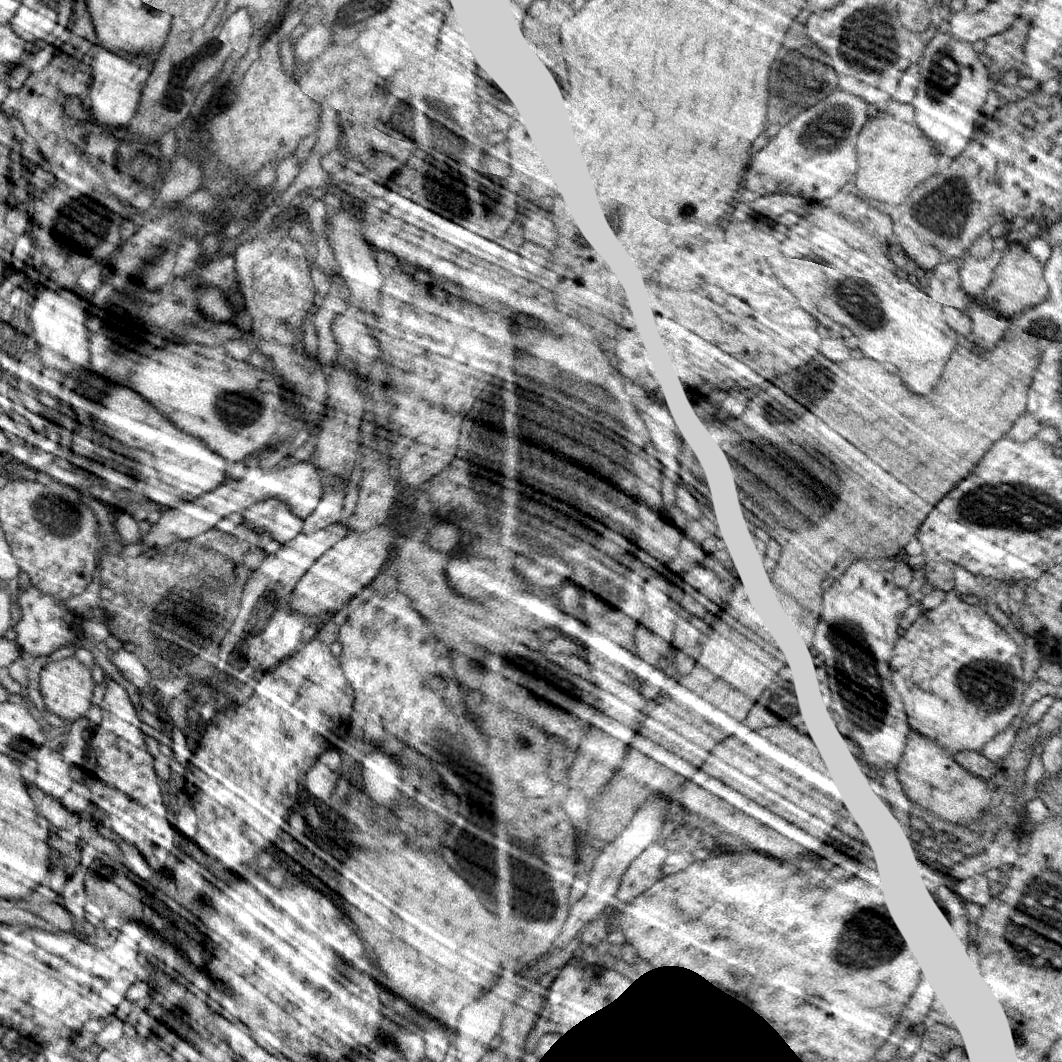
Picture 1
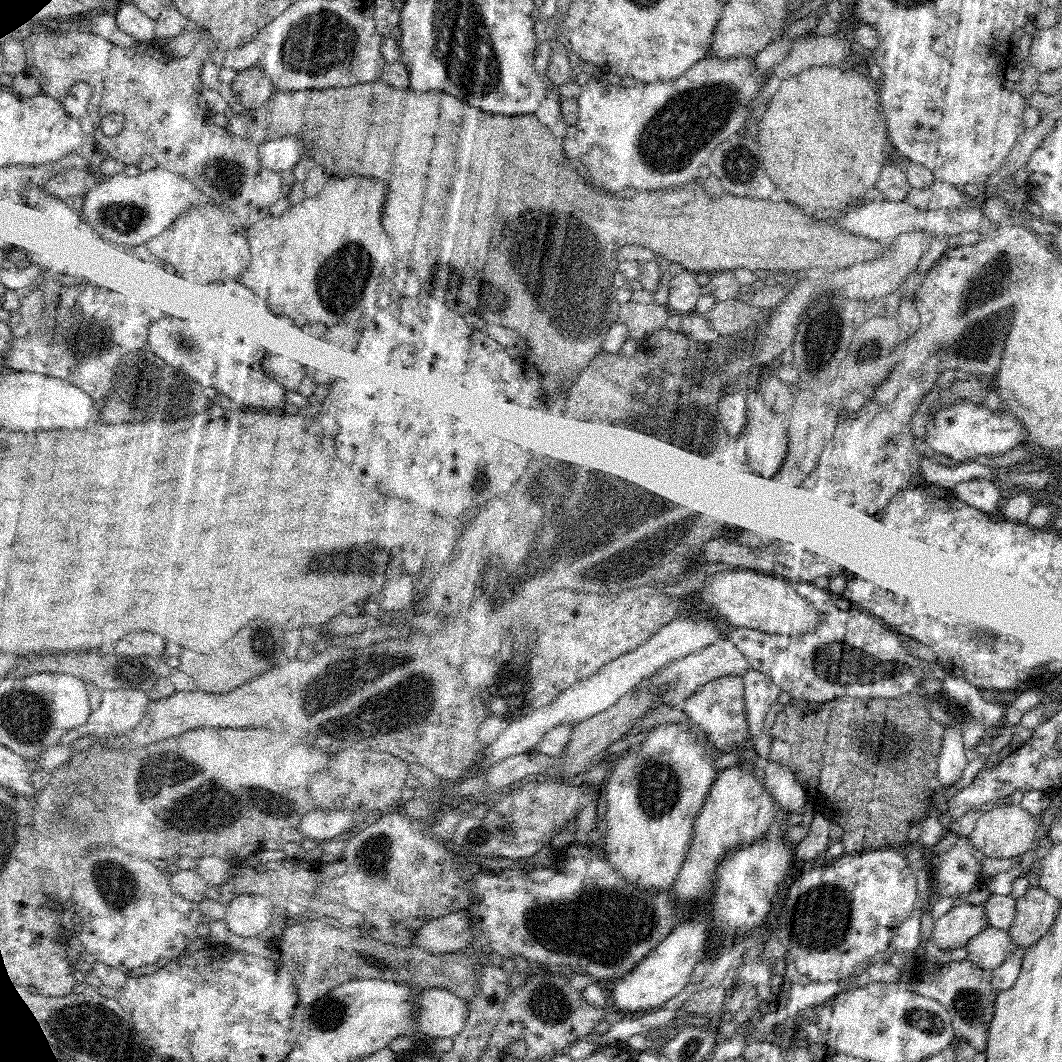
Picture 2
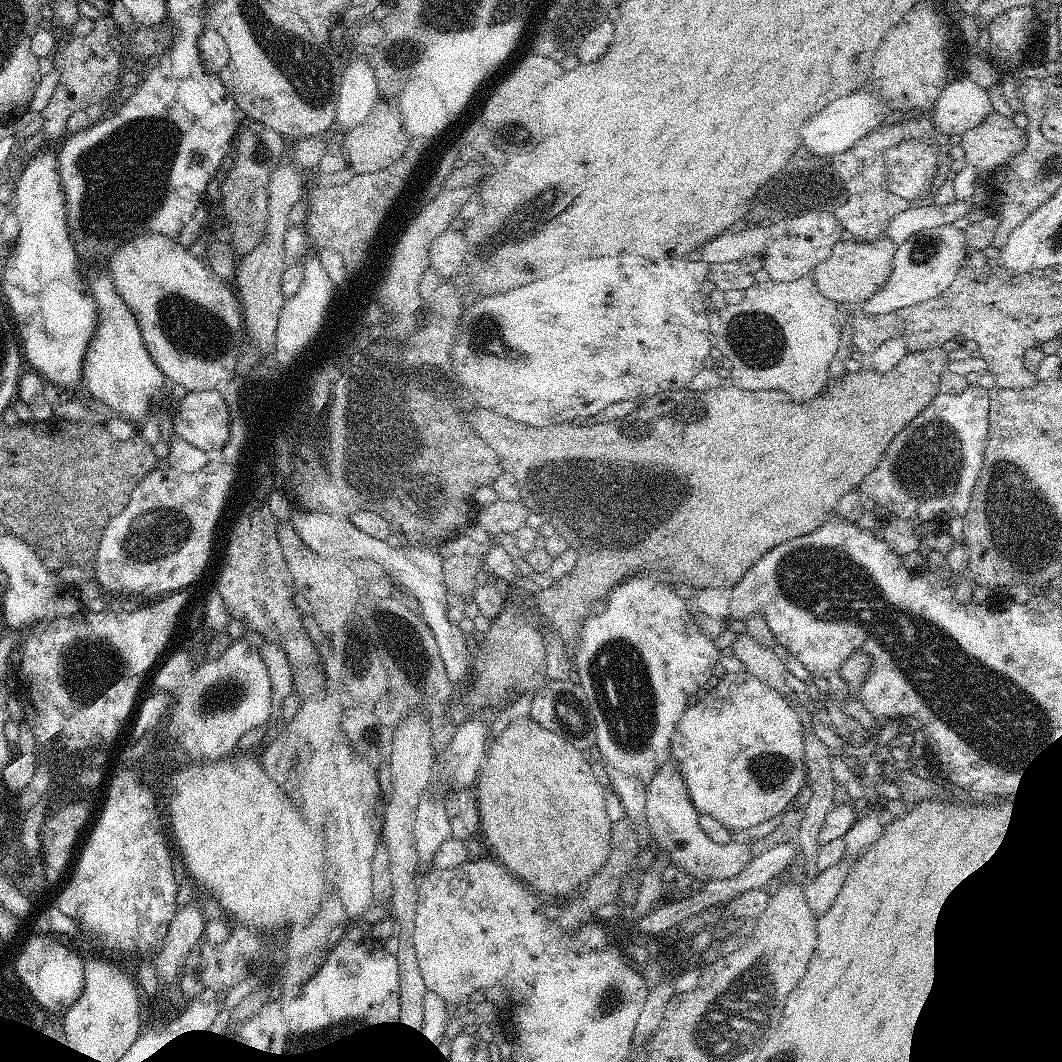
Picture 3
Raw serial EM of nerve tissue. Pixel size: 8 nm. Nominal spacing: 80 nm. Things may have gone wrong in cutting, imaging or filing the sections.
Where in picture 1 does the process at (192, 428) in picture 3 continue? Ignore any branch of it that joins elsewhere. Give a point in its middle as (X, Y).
(297, 483)

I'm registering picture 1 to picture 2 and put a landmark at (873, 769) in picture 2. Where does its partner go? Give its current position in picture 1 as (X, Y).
(167, 602)

